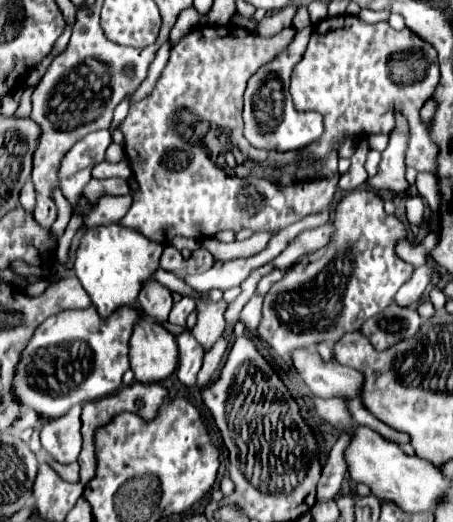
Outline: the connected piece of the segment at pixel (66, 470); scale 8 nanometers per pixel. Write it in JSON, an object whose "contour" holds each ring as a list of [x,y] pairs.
{"contour":[[[49,461],[51,467],[55,467],[57,473],[61,473],[63,479],[67,481],[79,481],[79,465],[77,463],[69,463],[69,465],[61,465],[57,461]]]}

